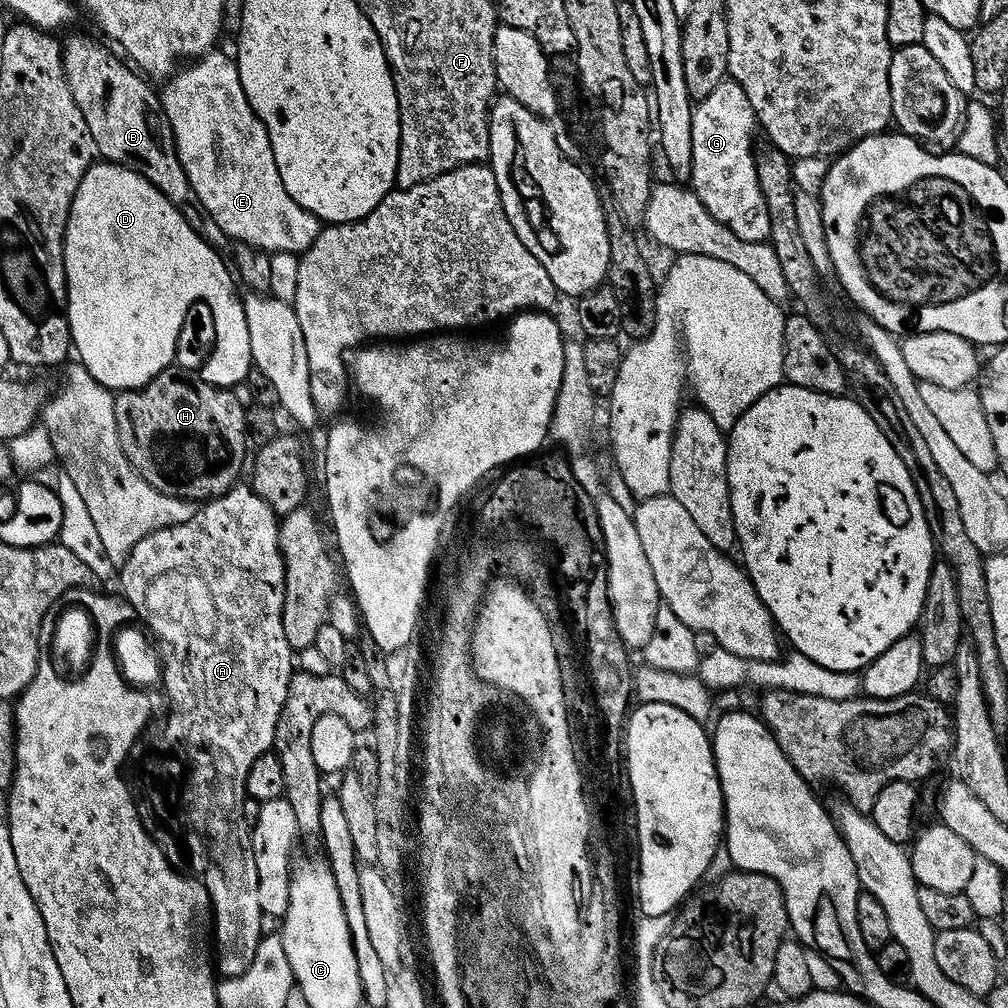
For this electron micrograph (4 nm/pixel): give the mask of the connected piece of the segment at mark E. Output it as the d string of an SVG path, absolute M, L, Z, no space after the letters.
M209 50L195 62L185 63L179 71L167 77L165 84L168 85L159 89L164 117L167 118L172 136L176 140L178 162L182 162L186 178L190 178L190 186L194 186L198 202L202 202L210 218L214 218L214 222L218 222L218 226L233 241L249 244L269 254L305 252L320 232L321 221L302 206L298 206L298 202L294 202L290 194L286 194L286 186L282 186L282 178L274 162L274 150L270 146L266 126L256 117L242 90L235 59L229 53L227 56L224 52L216 51Z

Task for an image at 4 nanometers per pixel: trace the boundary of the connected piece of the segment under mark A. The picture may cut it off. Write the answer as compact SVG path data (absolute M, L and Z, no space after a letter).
M237 483L223 496L215 496L213 500L201 503L196 513L186 522L171 524L146 534L146 538L142 538L142 542L138 542L134 550L130 550L124 563L119 565L119 578L121 588L119 591L123 599L127 600L130 606L134 606L134 610L138 610L138 614L144 619L145 629L149 633L153 632L157 642L160 643L160 660L164 663L162 683L168 687L171 700L178 705L179 713L186 722L186 728L190 730L190 741L194 746L197 770L189 777L189 785L193 787L190 792L190 802L194 810L189 811L188 820L191 829L193 826L204 838L208 865L205 866L204 872L202 871L202 883L212 903L214 968L224 978L241 976L246 974L246 970L250 970L250 962L254 962L254 954L258 950L258 942L262 935L260 927L266 923L262 906L258 906L258 870L254 866L251 825L242 816L242 807L245 806L248 798L245 782L247 772L254 762L258 761L259 756L273 751L272 743L278 726L278 718L282 714L282 706L286 702L290 678L294 671L294 650L286 642L284 629L284 553L280 551L280 520L276 511L266 506L266 502L262 502L262 498L258 498L258 494L247 483Z

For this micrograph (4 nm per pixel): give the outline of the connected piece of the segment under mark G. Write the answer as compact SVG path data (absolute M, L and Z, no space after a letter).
M726 78L706 94L693 107L693 164L690 187L695 192L702 206L722 226L728 226L746 242L767 241L770 234L770 214L766 210L766 202L762 198L762 190L758 186L758 174L756 173L756 157L754 155L754 139L752 131L757 131L756 115L738 82Z

